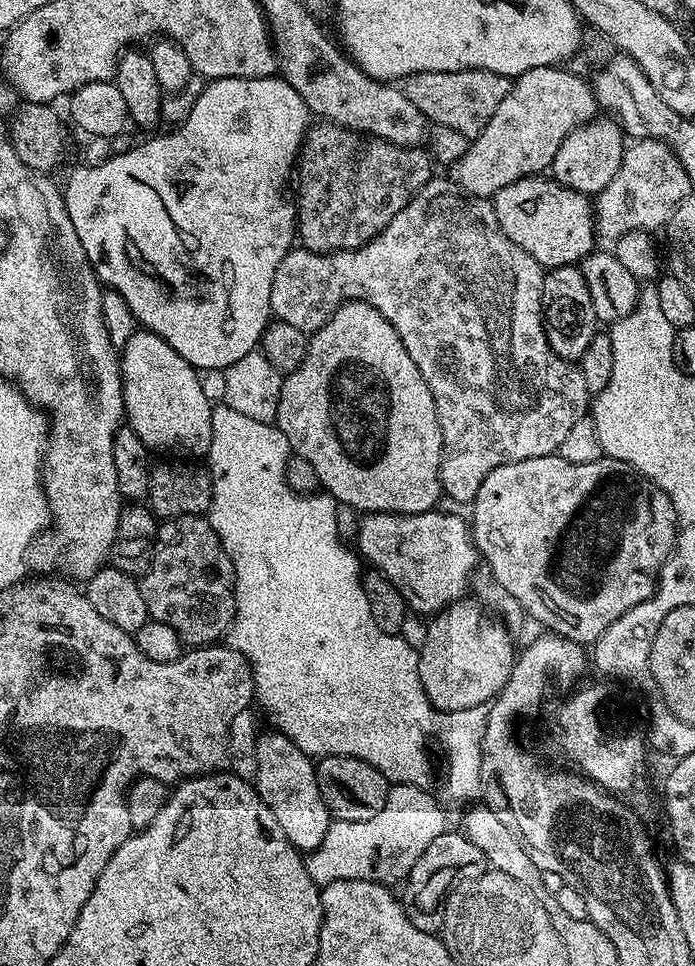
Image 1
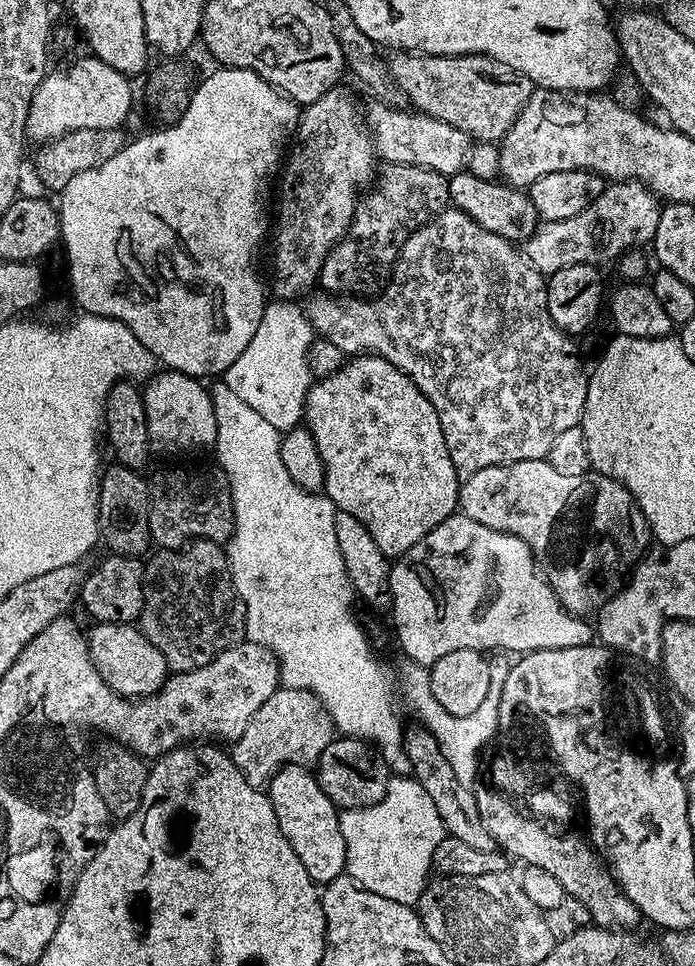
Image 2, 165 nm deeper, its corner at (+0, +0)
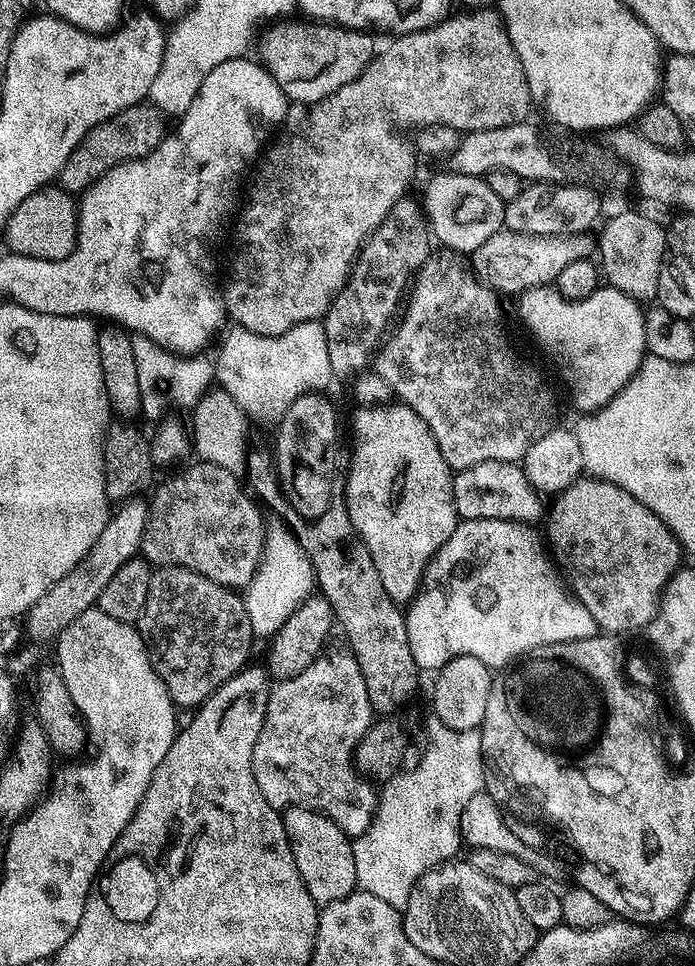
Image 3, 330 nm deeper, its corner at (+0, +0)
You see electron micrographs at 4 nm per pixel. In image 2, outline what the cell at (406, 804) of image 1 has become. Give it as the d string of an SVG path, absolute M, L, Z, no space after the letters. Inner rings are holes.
M395 775L389 779L387 794L381 803L372 807L345 809L340 815L340 829L347 846L347 875L364 889L379 894L382 898L401 902L408 907L419 903L420 896L428 885L428 872L432 870L435 850L446 833L430 795L414 777Z

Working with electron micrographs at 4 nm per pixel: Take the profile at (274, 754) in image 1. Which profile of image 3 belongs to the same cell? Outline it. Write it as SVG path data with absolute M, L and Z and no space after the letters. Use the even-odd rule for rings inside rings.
M285 808L282 815L298 874L302 874L302 882L306 882L306 890L310 890L310 898L314 898L317 906L338 902L338 898L346 898L357 891L350 837L330 817L312 808Z

